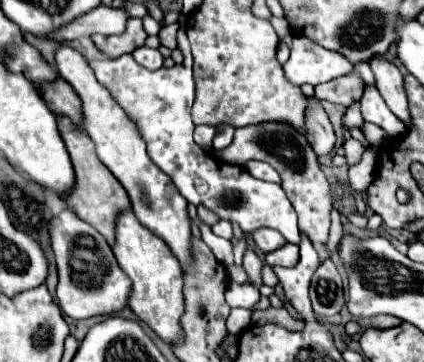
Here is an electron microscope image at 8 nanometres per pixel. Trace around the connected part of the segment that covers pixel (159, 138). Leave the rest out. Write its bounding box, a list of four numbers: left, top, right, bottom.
[90,29,299,244]

